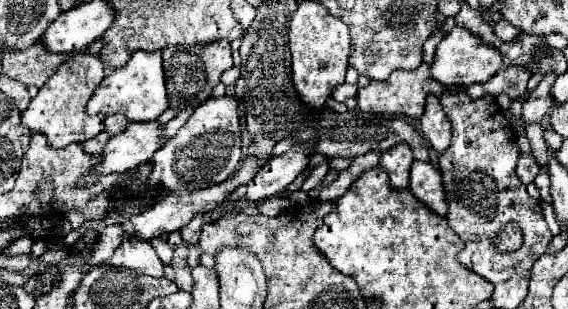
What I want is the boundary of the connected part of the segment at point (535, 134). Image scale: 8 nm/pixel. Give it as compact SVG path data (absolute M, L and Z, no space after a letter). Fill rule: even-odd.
M538 125L538 129L526 129L526 137L528 137L528 141L530 141L530 145L532 145L532 151L536 153L536 157L538 157L538 163L542 165L542 167L546 167L546 145L544 145L544 129Z

